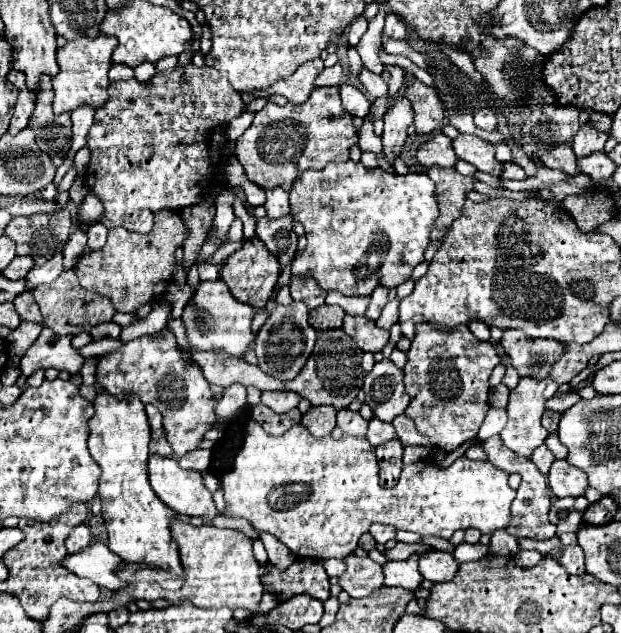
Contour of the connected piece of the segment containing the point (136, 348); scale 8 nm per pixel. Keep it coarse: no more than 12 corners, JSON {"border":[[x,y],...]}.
{"border":[[167,326],[101,356],[97,382],[159,408],[177,458],[217,420]]}

